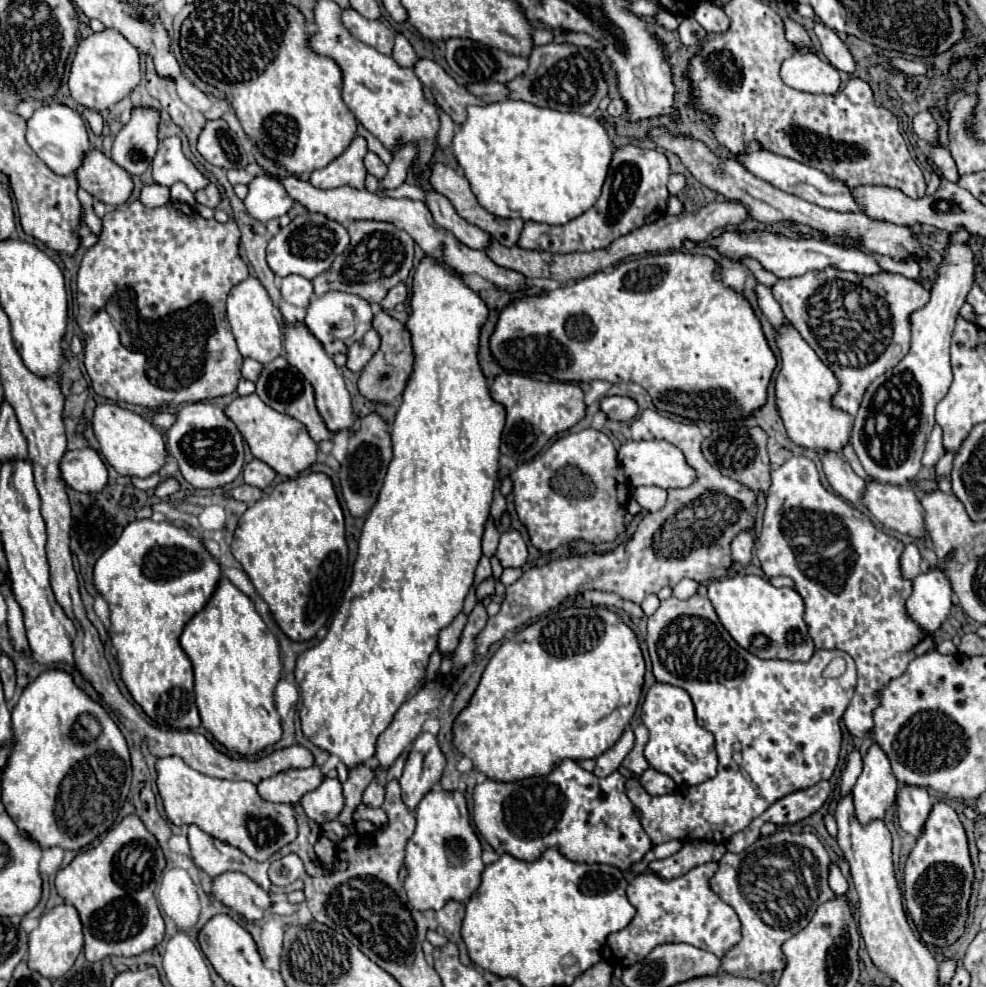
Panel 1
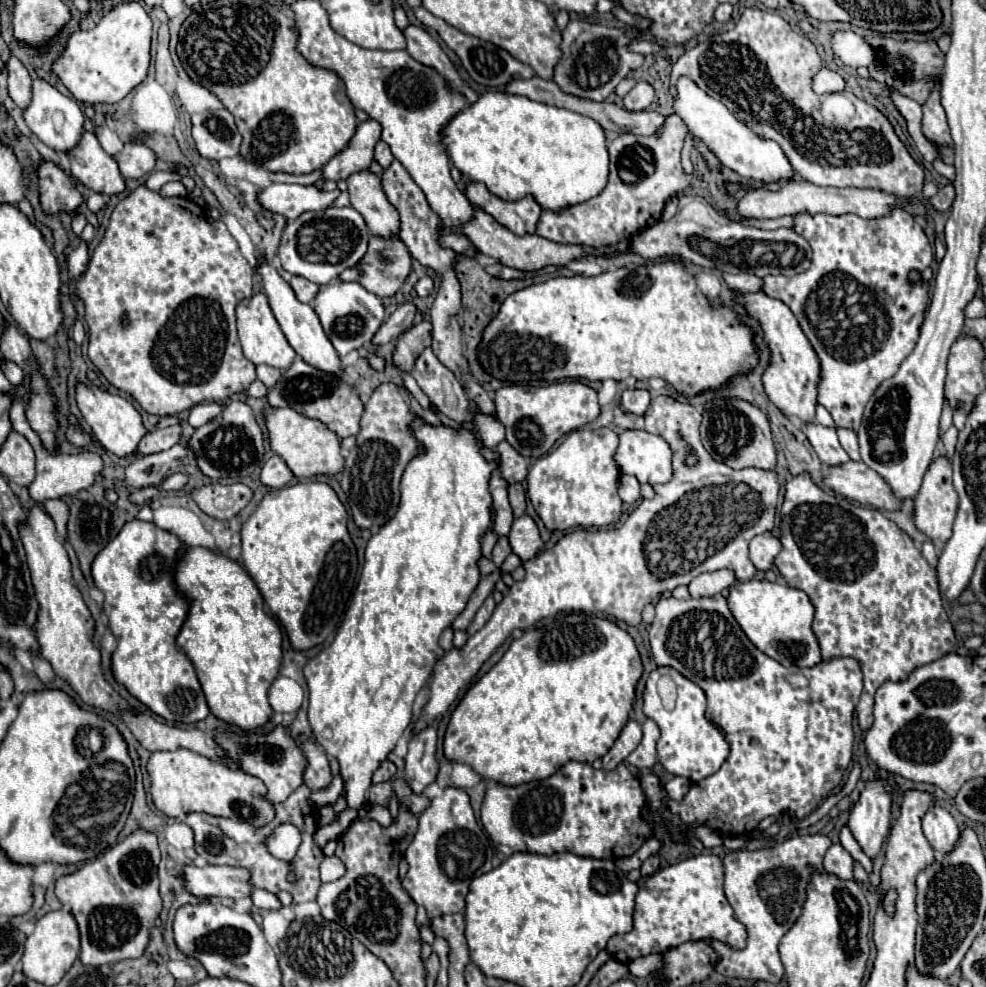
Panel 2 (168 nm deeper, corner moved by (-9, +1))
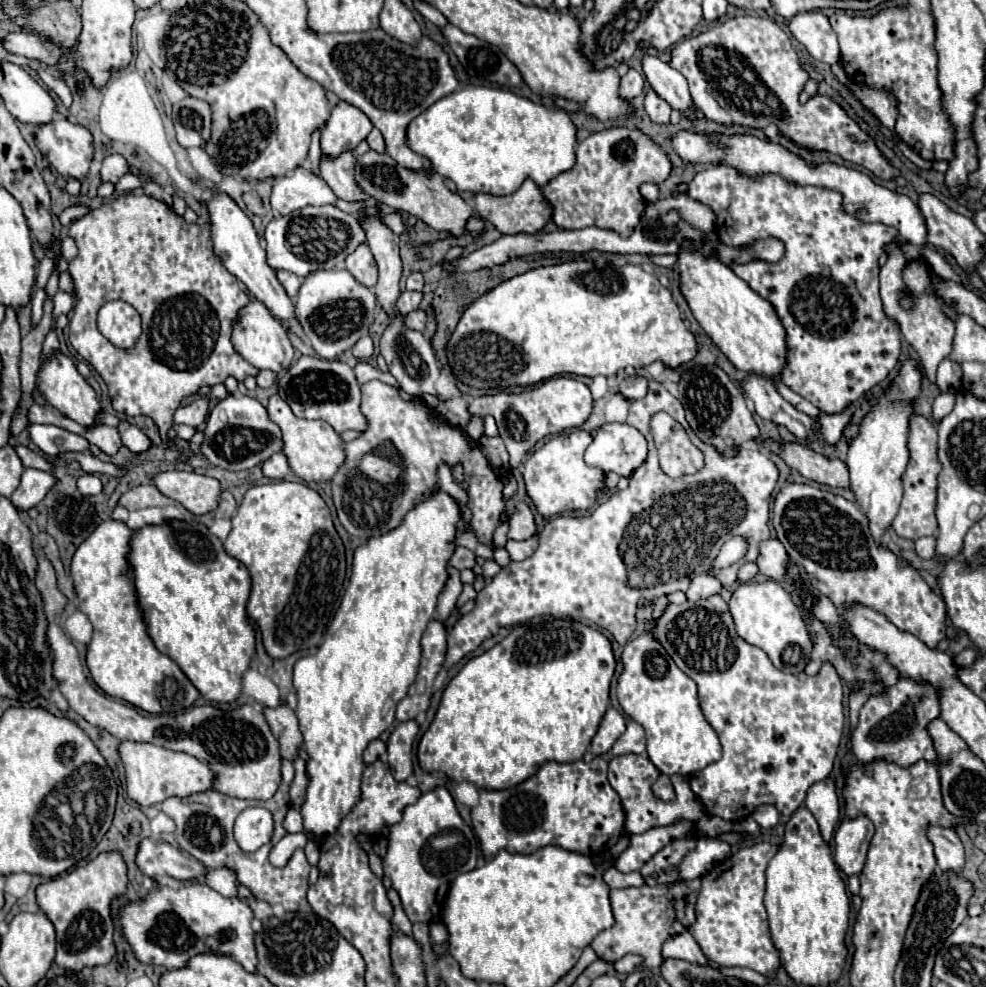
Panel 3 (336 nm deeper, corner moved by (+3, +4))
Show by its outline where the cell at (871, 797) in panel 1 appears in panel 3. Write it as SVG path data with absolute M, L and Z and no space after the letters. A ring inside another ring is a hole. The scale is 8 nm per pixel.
M867 816L843 818L835 830L835 862L839 868L851 876L861 874L869 842L875 834L873 822Z

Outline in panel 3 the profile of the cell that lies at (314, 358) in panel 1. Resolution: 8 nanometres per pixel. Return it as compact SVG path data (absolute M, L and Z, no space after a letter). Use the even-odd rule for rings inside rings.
M213 194L213 198L207 204L209 216L211 216L211 240L213 240L213 250L221 258L223 266L235 274L247 290L267 306L267 310L277 318L287 330L293 330L299 322L295 316L295 306L285 294L285 288L275 276L275 270L267 264L265 250L259 246L259 238L255 234L255 228L251 220L245 216L245 212L227 196L227 194Z

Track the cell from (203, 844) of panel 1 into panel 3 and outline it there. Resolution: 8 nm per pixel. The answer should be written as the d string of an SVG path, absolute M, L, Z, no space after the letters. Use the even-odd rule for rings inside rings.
M283 760L281 774L283 774L283 780L281 780L279 790L275 792L273 798L269 798L265 802L239 800L239 798L225 796L225 794L217 792L217 790L207 790L207 792L189 796L185 800L167 798L161 804L161 810L175 820L175 824L177 824L175 840L179 842L181 850L185 850L191 856L195 856L207 868L229 868L229 870L233 870L235 876L237 876L237 884L249 888L255 894L257 900L265 900L269 904L281 904L285 910L295 912L305 902L305 894L307 894L307 888L309 888L311 864L307 862L305 852L303 850L295 850L285 868L275 868L269 862L269 852L271 852L273 844L265 844L257 852L245 854L243 850L239 850L239 846L233 840L233 822L235 822L237 814L243 812L249 806L263 806L263 808L271 810L271 814L275 818L273 842L279 842L287 834L287 830L283 828L283 820L285 820L285 814L289 810L289 794L287 794L287 790L289 790L289 784L293 780L293 774L295 774L293 772L293 764L289 760Z

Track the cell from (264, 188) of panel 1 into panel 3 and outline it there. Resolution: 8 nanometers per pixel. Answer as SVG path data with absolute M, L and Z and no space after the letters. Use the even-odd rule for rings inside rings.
M295 168L293 176L277 178L271 190L271 208L279 214L291 214L305 206L335 204L337 196L327 182L307 168Z

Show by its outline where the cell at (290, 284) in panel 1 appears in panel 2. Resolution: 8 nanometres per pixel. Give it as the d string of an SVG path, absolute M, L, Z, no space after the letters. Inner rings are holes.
M295 275L289 283L291 283L291 287L293 287L293 291L295 291L295 295L297 295L297 299L301 303L311 303L313 297L317 295L317 291L319 291L319 287L315 283L307 281L305 277L297 277Z

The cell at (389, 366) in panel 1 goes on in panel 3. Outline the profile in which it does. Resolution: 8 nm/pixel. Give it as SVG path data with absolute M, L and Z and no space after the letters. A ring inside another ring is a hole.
M413 310L413 312L409 312L409 314L405 316L405 326L407 326L409 330L423 332L423 328L425 328L425 320L427 320L427 316L425 316L423 310Z

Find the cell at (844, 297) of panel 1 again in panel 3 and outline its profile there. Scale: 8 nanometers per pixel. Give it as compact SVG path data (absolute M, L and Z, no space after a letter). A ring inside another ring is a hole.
M725 164L701 170L689 184L689 196L713 208L717 214L715 232L721 242L729 246L739 248L755 238L767 236L785 242L785 256L777 264L757 260L743 266L731 266L731 270L753 288L753 292L775 306L775 312L787 330L789 354L781 376L785 386L815 404L821 412L839 414L889 376L899 360L901 330L897 322L881 310L879 256L889 242L907 244L897 230L881 222L861 222L857 216L849 214L843 206L841 192L817 186L793 186L793 182L779 174L747 176Z

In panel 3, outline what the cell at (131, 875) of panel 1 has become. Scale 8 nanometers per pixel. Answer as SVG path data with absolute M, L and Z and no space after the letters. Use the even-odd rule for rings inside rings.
M101 852L97 858L93 858L89 864L71 868L51 880L45 880L37 886L37 904L41 910L49 916L57 930L57 956L55 962L61 968L69 970L83 970L85 966L99 966L109 964L115 956L115 924L111 918L111 902L127 892L127 864L119 852Z

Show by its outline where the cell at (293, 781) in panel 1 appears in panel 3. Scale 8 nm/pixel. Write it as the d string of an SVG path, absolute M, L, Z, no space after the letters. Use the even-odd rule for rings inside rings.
M39 546L35 548L35 554L37 554L35 586L43 598L45 616L49 618L47 638L49 638L49 652L53 654L53 678L57 680L57 688L67 698L71 710L83 716L89 724L111 732L119 740L149 742L155 746L179 750L199 758L201 762L209 764L211 770L217 772L213 788L219 790L221 794L247 798L247 800L269 800L277 792L277 786L281 784L281 754L279 754L279 742L271 734L263 710L259 706L249 706L249 704L237 708L225 706L225 710L217 706L195 706L191 712L181 714L177 722L177 718L169 714L143 716L133 706L125 706L119 700L97 690L81 670L77 648L65 636L63 628L57 624L57 618L61 618L67 606L67 598L57 586L53 564L49 562L49 558Z

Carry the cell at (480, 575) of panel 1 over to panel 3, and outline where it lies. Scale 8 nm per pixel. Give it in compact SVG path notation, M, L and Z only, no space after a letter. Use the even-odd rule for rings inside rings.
M381 380L365 382L361 392L361 412L367 418L367 430L343 446L347 458L331 480L333 502L341 526L359 540L397 528L403 516L437 486L439 462L445 460L449 466L463 462L469 482L469 506L473 512L471 528L479 542L489 546L505 502L501 494L501 478L489 466L481 450L477 446L469 448L463 430L435 416L421 398L419 402L405 402L397 388L383 384Z

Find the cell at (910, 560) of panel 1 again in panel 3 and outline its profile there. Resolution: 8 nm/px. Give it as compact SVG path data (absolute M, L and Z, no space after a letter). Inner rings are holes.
M927 536L927 538L919 538L915 542L915 552L923 558L923 560L931 560L935 556L935 538Z

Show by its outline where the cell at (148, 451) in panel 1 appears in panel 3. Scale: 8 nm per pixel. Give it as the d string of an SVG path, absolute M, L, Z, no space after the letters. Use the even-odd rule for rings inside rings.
M57 352L55 356L49 358L49 362L41 364L39 372L37 372L37 390L45 394L47 402L51 406L55 406L59 412L63 412L65 416L69 416L71 420L75 420L77 424L91 428L97 420L97 416L103 412L103 404L97 398L97 392L91 388L91 384L77 372L75 364L61 352Z

